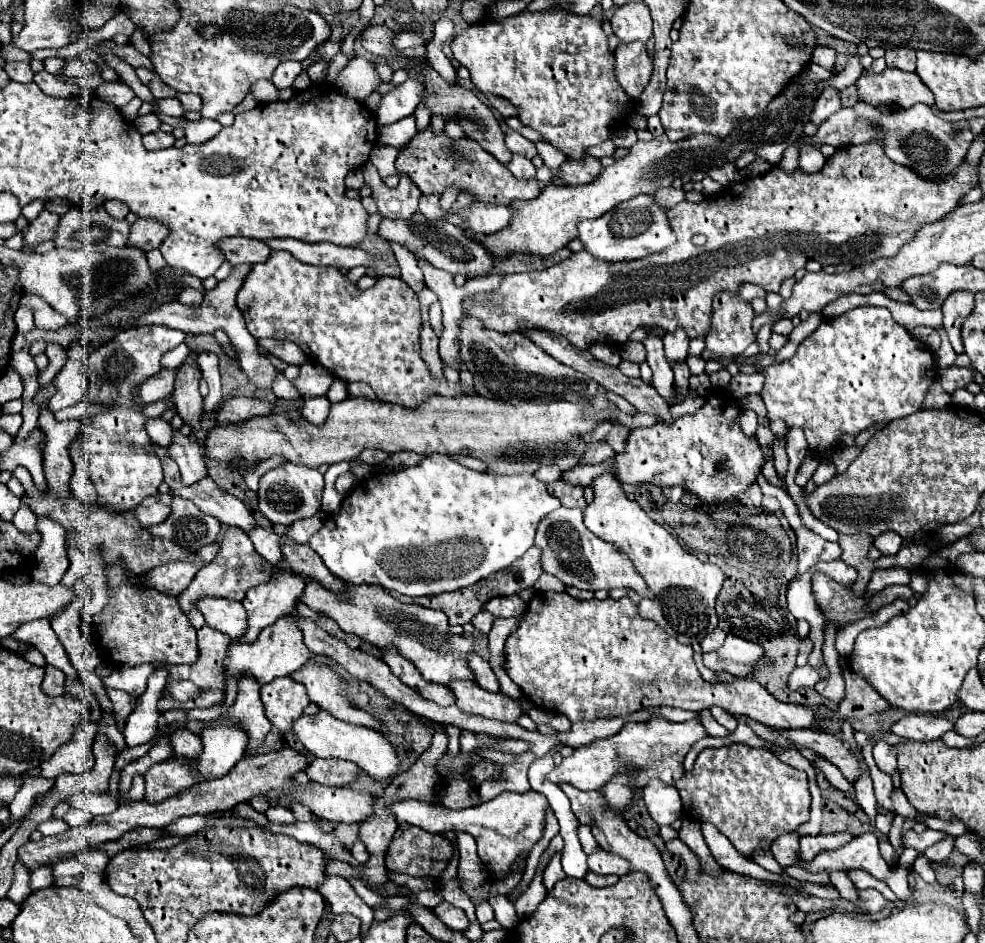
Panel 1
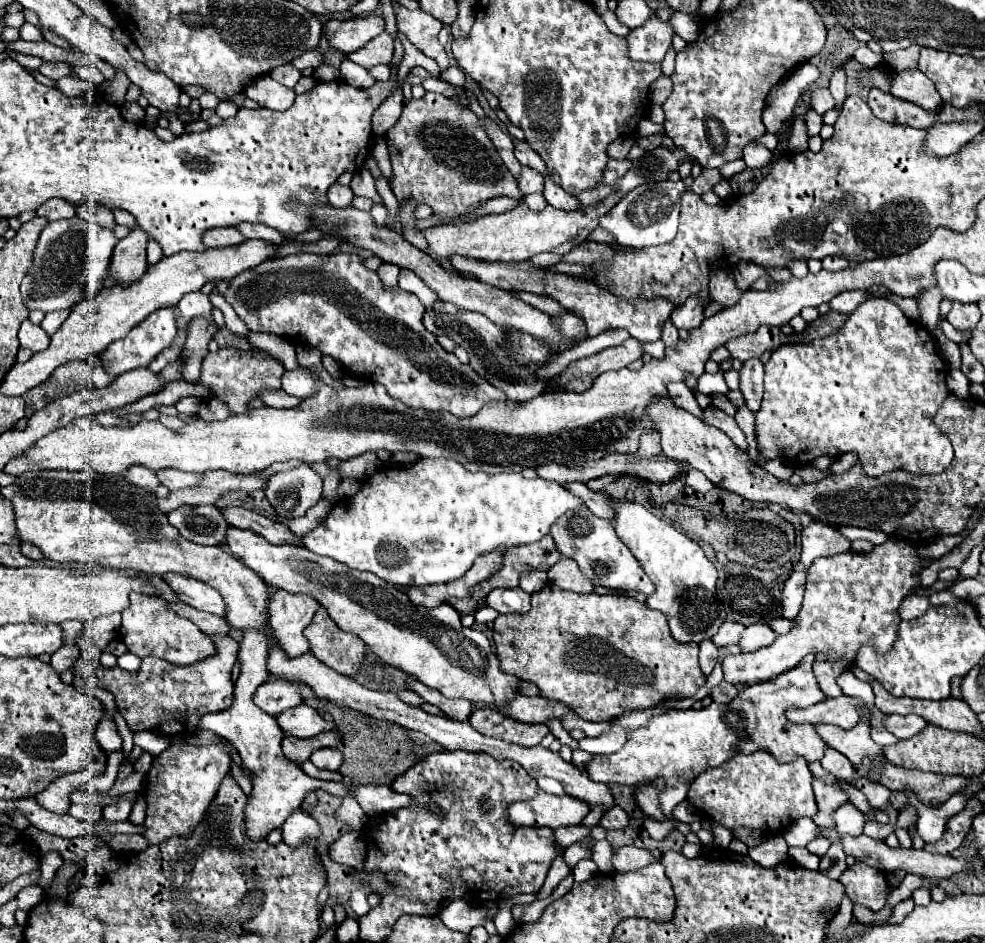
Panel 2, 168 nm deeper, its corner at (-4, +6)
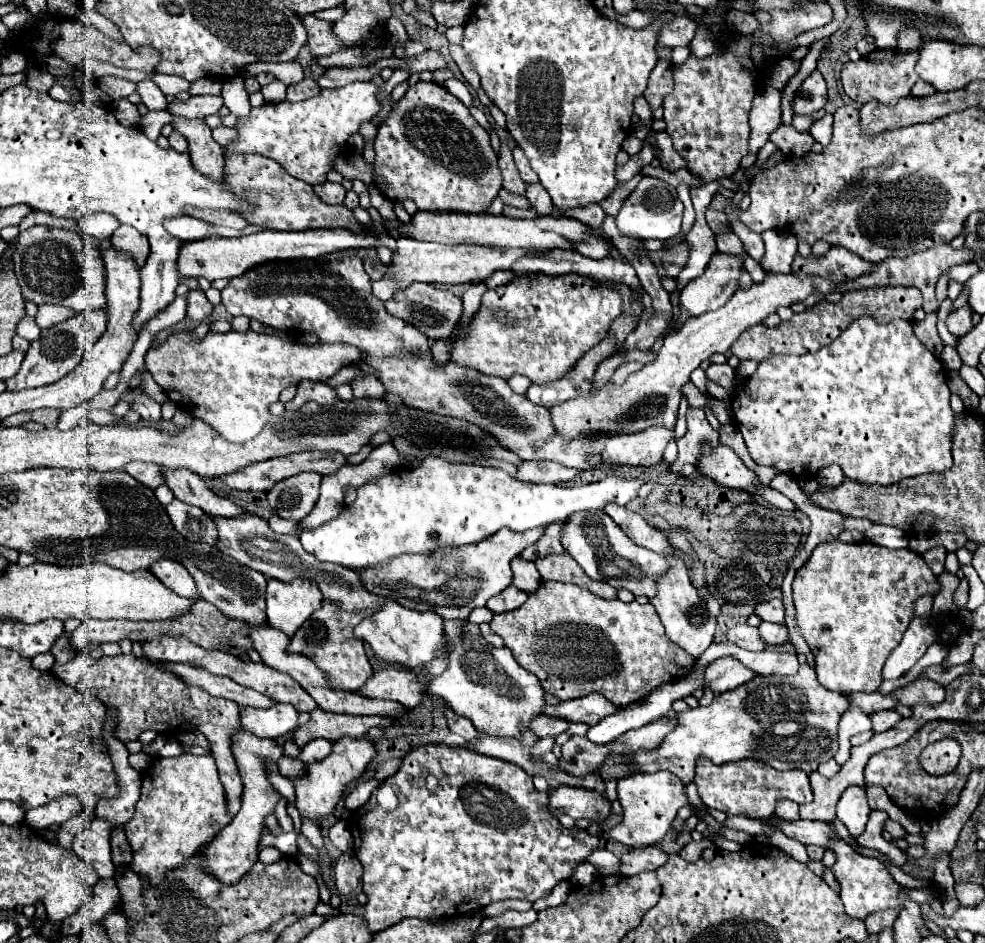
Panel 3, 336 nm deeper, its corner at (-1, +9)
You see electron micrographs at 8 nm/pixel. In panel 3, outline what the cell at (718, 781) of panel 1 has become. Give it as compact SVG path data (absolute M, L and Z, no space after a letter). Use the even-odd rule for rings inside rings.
M700 757L696 761L696 777L700 799L706 807L724 811L726 815L746 815L752 819L768 819L774 815L774 805L778 799L790 799L796 803L810 803L812 789L808 775L802 771L776 771L774 767L760 763L756 759L742 759L736 763L714 765L712 761Z

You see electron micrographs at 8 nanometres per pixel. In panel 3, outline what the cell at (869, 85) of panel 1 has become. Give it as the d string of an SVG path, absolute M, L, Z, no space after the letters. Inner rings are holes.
M918 79L916 83L914 83L914 87L912 87L912 93L910 95L914 95L914 97L926 97L926 95L932 95L936 89L930 85L930 83L926 83L926 81L922 81L922 79Z

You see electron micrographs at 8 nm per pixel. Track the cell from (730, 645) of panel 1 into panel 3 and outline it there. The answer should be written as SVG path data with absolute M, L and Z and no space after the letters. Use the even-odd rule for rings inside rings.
M760 623L758 627L760 637L768 643L768 645L776 645L776 643L784 643L788 641L788 629L786 625L776 625L776 623Z

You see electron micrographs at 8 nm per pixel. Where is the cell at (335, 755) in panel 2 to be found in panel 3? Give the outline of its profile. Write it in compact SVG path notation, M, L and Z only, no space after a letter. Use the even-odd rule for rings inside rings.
M316 739L312 743L306 743L306 747L300 749L300 755L298 759L304 761L304 763L316 763L324 757L328 757L332 751L332 743L326 741L326 739Z

